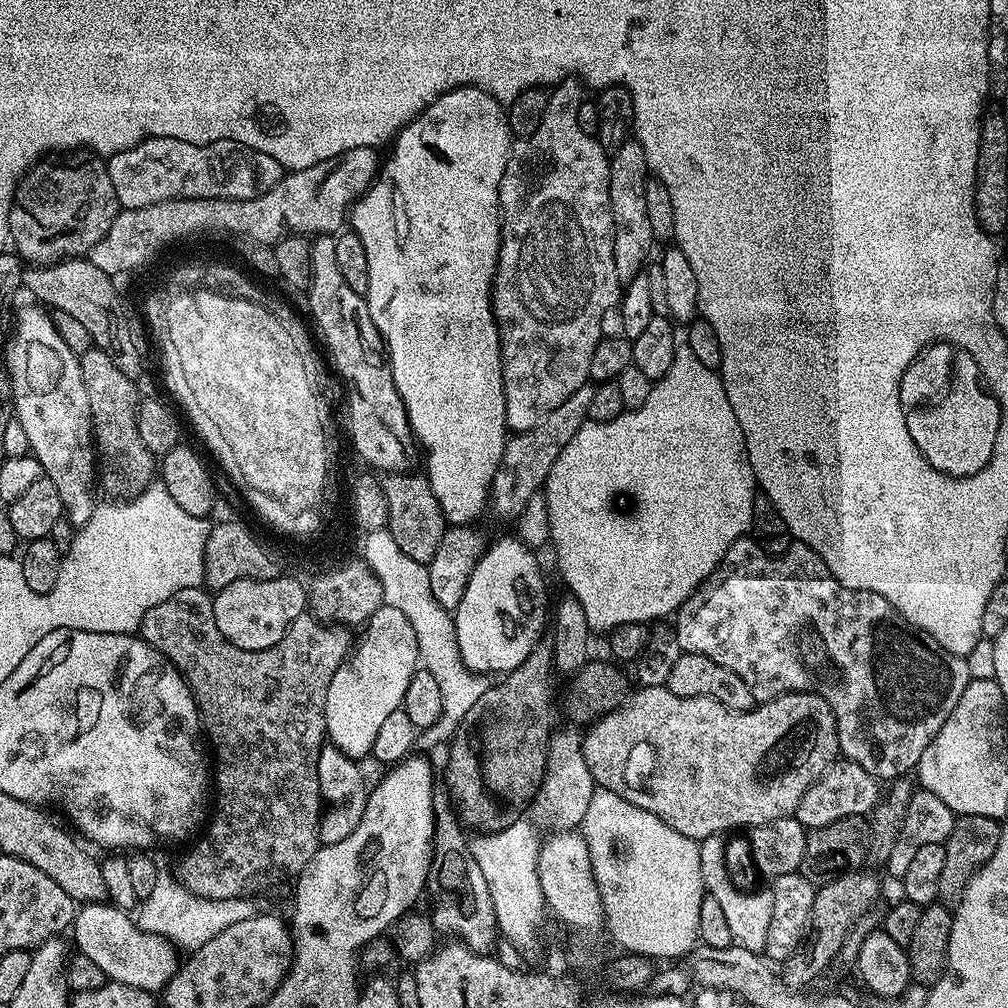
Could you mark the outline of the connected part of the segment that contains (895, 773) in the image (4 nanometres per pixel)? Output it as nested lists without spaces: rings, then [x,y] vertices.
[[[741,538],[730,546],[723,563],[724,565],[717,567],[716,571],[695,592],[692,592],[690,598],[686,598],[686,602],[674,613],[674,627],[681,652],[693,652],[702,654],[706,658],[714,658],[718,666],[726,666],[726,670],[734,670],[734,674],[738,674],[738,678],[742,678],[742,682],[750,686],[750,694],[754,694],[757,702],[772,700],[776,696],[783,696],[785,692],[813,692],[826,698],[830,710],[834,710],[836,733],[843,759],[852,760],[858,766],[862,766],[862,770],[866,770],[880,782],[891,782],[897,778],[907,777],[922,758],[922,750],[926,750],[934,734],[942,730],[942,722],[950,718],[950,710],[958,706],[958,698],[962,698],[962,690],[966,690],[970,679],[969,661],[958,654],[950,654],[950,650],[946,650],[946,646],[942,646],[938,638],[914,626],[886,598],[873,592],[859,592],[842,586],[842,582],[834,578],[826,562],[822,562],[820,555],[802,543],[794,542],[782,555],[770,556],[760,549],[755,539]]]

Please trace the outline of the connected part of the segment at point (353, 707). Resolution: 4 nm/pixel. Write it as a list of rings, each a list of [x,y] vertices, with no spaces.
[[[381,604],[363,625],[362,631],[360,645],[349,651],[330,682],[330,690],[326,690],[327,739],[355,761],[371,753],[374,737],[386,714],[402,707],[420,658],[414,626],[410,626],[406,614],[394,610],[394,606]]]

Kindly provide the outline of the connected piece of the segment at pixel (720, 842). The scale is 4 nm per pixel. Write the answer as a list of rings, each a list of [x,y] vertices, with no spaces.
[[[722,834],[708,835],[699,841],[699,865],[702,871],[702,880],[705,893],[717,899],[725,913],[726,922],[729,923],[733,941],[742,948],[751,952],[765,951],[768,938],[771,936],[774,914],[774,896],[770,888],[756,892],[740,890],[731,880],[726,866],[726,842]]]

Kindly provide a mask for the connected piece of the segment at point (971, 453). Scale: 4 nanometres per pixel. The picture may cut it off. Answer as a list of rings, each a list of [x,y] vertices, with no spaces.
[[[959,349],[952,364],[952,383],[949,392],[940,400],[943,401],[907,411],[910,436],[937,473],[946,473],[955,478],[973,476],[988,465],[994,442],[997,441],[1001,412],[996,397],[982,385],[979,373],[980,367],[974,356]]]

